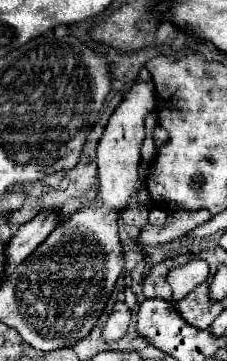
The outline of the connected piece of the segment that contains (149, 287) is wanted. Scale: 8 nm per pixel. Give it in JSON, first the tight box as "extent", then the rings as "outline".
{"extent":[143,254,195,300],"outline":[[[195,254],[175,256],[175,258],[169,258],[169,260],[161,262],[159,266],[155,266],[155,268],[149,272],[149,276],[145,278],[145,284],[143,284],[145,296],[157,296],[157,298],[163,298],[163,300],[171,300],[171,286],[169,286],[169,282],[167,282],[167,274],[169,274],[173,268],[191,262],[193,258],[195,258]]]}

